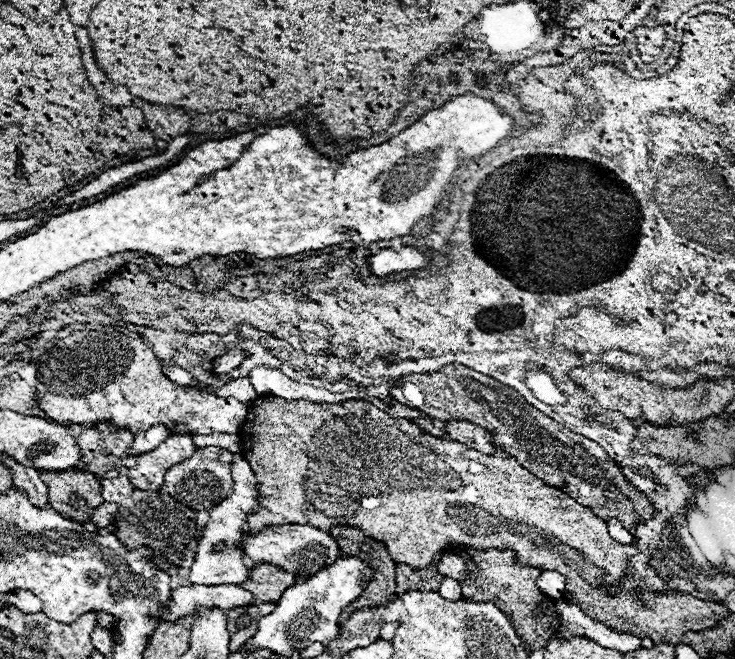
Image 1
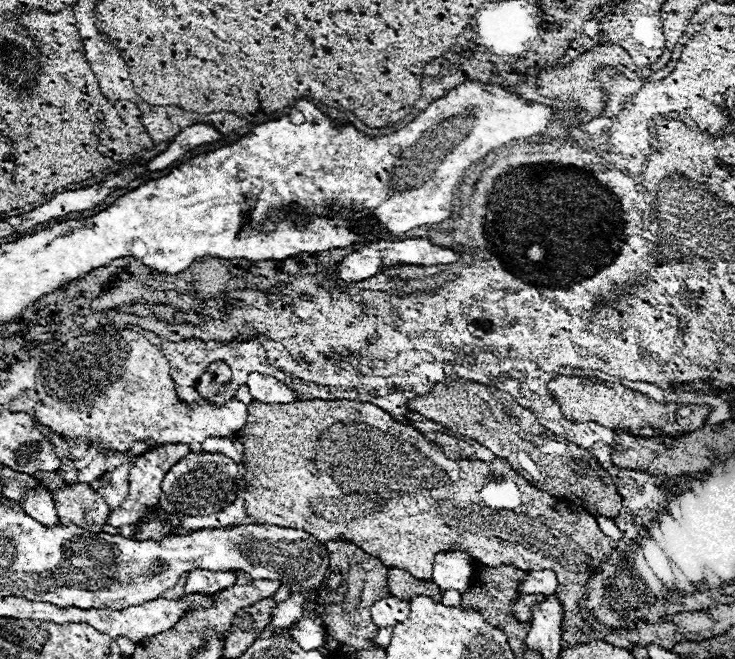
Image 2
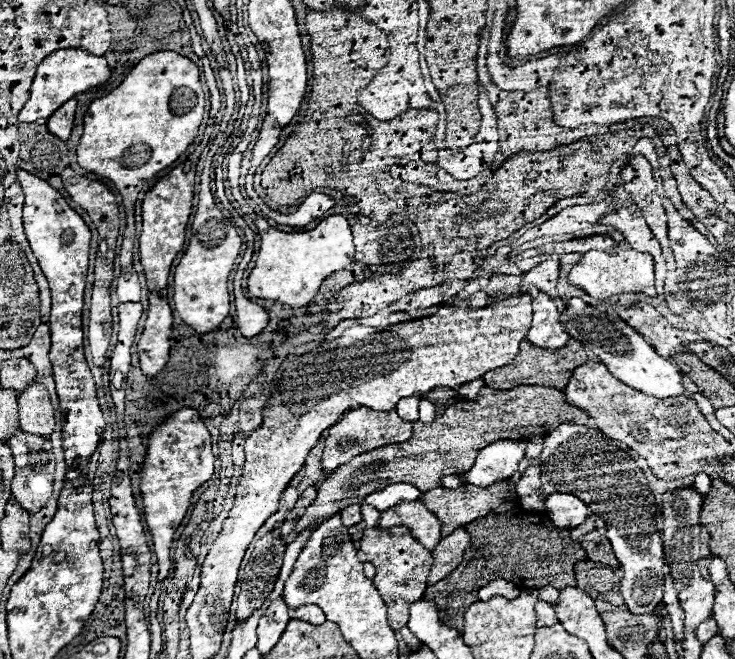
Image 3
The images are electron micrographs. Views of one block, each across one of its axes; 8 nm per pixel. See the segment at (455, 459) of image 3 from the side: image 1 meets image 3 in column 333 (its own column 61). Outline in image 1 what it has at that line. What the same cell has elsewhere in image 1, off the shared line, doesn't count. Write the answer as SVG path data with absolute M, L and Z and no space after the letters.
M40 472L44 484L48 484L50 506L72 522L90 520L92 512L104 504L100 496L100 484L90 472Z

